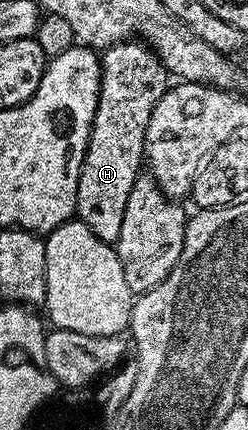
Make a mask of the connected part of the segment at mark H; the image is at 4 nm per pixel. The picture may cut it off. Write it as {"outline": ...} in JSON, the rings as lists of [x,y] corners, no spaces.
{"outline":[[[138,39],[122,40],[112,48],[102,49],[97,110],[93,114],[91,137],[81,166],[81,178],[77,182],[75,207],[77,219],[85,222],[101,242],[114,246],[117,238],[121,238],[121,222],[125,218],[125,205],[129,203],[129,190],[133,190],[133,182],[145,164],[145,130],[149,118],[153,118],[153,106],[161,102],[168,87],[167,67],[152,48]]]}

